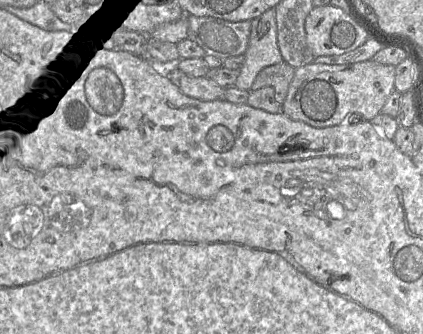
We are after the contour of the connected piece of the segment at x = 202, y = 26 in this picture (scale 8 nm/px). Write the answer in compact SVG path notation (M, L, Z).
M210 16L188 17L187 39L197 43L206 55L226 60L246 52L251 20L230 22Z

